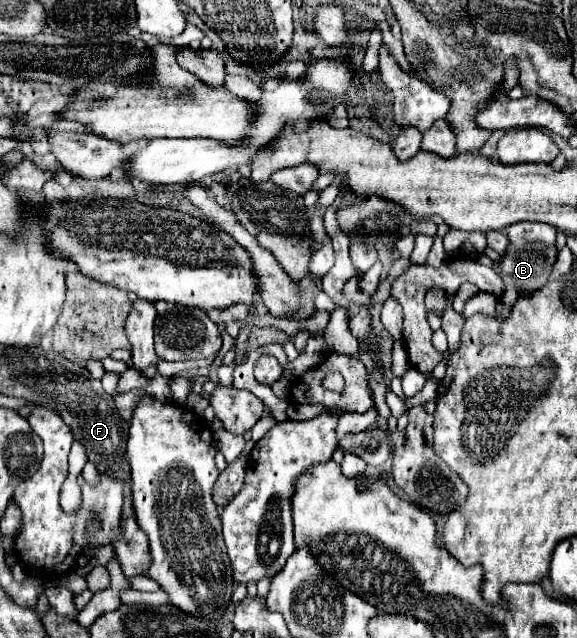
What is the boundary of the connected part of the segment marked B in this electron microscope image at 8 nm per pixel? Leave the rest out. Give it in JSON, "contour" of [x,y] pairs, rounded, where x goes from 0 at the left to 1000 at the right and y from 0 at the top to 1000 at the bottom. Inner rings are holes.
{"contour":[[[893,350],[893,356],[879,356],[875,362],[879,362],[879,368],[872,362],[844,362],[844,381],[865,400],[872,400],[872,393],[879,390],[879,397],[868,406],[865,431],[875,444],[872,475],[889,478],[899,462],[920,462],[948,444],[955,418],[965,403],[965,390],[962,390],[965,359],[948,356],[945,350]],[[879,371],[882,371],[882,387],[879,387]],[[927,384],[945,384],[945,387],[927,387]]]}

